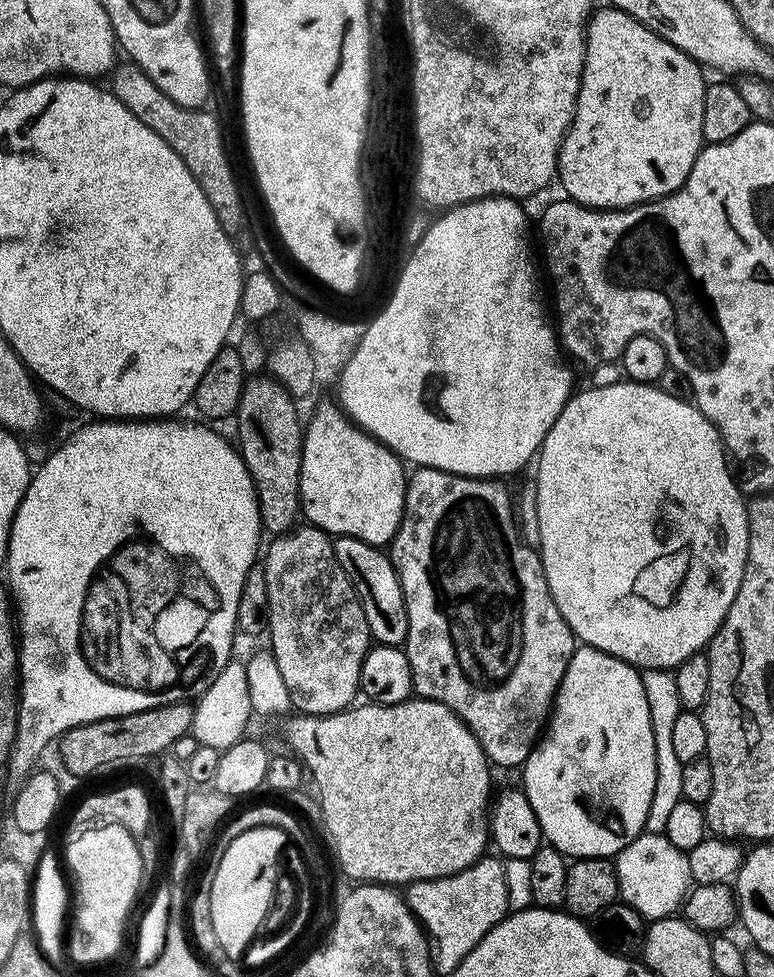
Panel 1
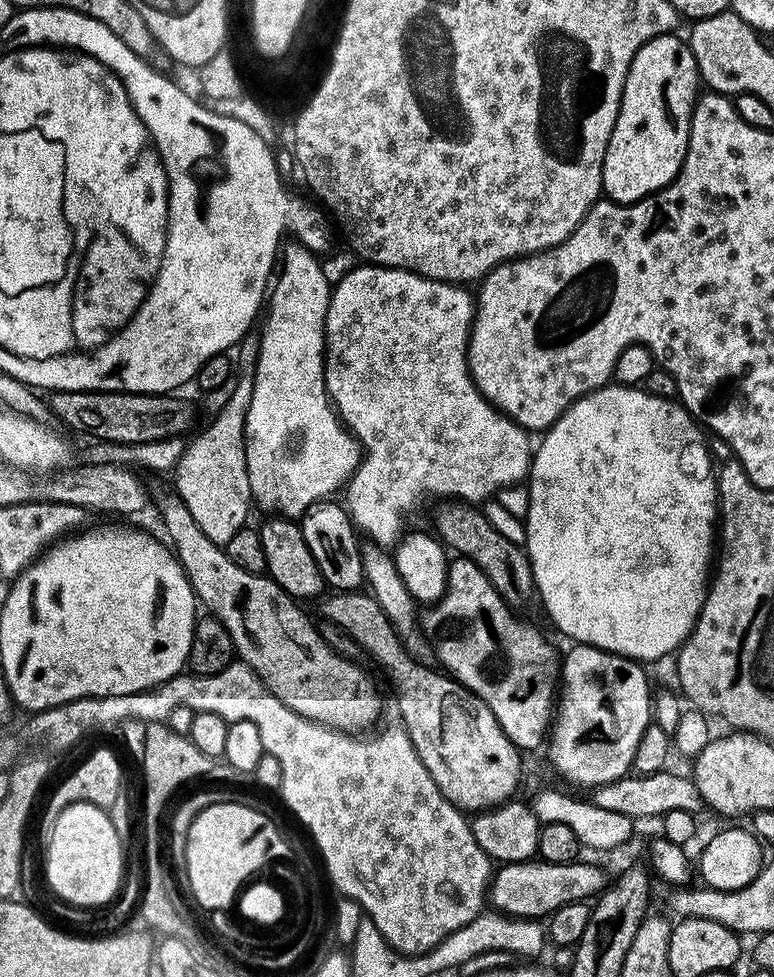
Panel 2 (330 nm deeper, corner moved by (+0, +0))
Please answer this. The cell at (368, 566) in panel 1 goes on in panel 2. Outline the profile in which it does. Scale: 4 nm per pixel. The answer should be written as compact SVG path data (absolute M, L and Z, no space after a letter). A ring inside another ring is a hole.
M332 498L315 500L313 504L305 510L304 515L299 517L298 523L302 534L306 538L306 546L310 546L310 554L314 554L314 562L322 574L325 585L332 590L350 592L359 589L364 580L362 544L361 541L356 541L358 532L352 523L352 517L348 515L347 507L345 507L343 503L335 504L334 501L335 499Z

